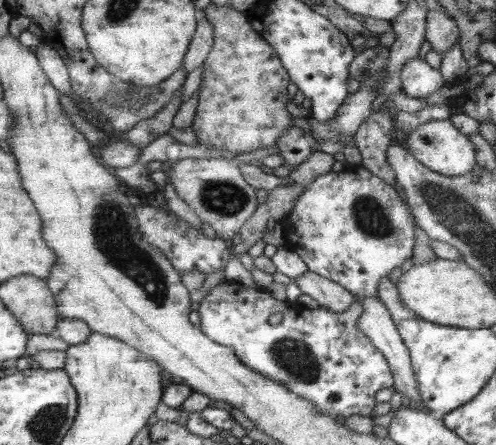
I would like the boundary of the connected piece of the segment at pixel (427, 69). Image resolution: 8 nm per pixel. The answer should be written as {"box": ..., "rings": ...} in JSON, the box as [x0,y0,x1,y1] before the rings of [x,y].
{"box":[400,57,446,99],"rings":[[[420,57],[413,58],[401,66],[400,80],[401,91],[415,99],[426,98],[446,84],[440,70],[428,65]]]}

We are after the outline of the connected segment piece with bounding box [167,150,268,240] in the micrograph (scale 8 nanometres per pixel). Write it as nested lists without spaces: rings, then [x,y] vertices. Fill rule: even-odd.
[[[256,150],[242,155],[236,155],[232,160],[224,158],[184,158],[173,162],[171,170],[167,172],[170,184],[174,186],[176,194],[194,210],[194,214],[208,223],[216,231],[217,237],[231,239],[238,235],[243,226],[259,208],[258,190],[248,184],[239,164],[254,164],[252,160],[260,160],[268,156],[266,150]]]

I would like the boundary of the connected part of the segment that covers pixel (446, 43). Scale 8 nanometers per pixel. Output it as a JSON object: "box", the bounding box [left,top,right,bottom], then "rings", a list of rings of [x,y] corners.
{"box":[425,10,459,55],"rings":[[[428,10],[426,20],[425,39],[430,42],[432,50],[442,55],[459,42],[459,25],[452,16]]]}

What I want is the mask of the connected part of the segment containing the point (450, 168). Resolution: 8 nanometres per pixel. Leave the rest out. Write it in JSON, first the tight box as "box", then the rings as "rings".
{"box":[407,120,478,176],"rings":[[[434,120],[418,125],[418,128],[411,130],[407,148],[411,150],[412,156],[423,162],[429,169],[439,172],[444,176],[467,175],[478,163],[478,154],[471,138],[460,132],[450,120]]]}

